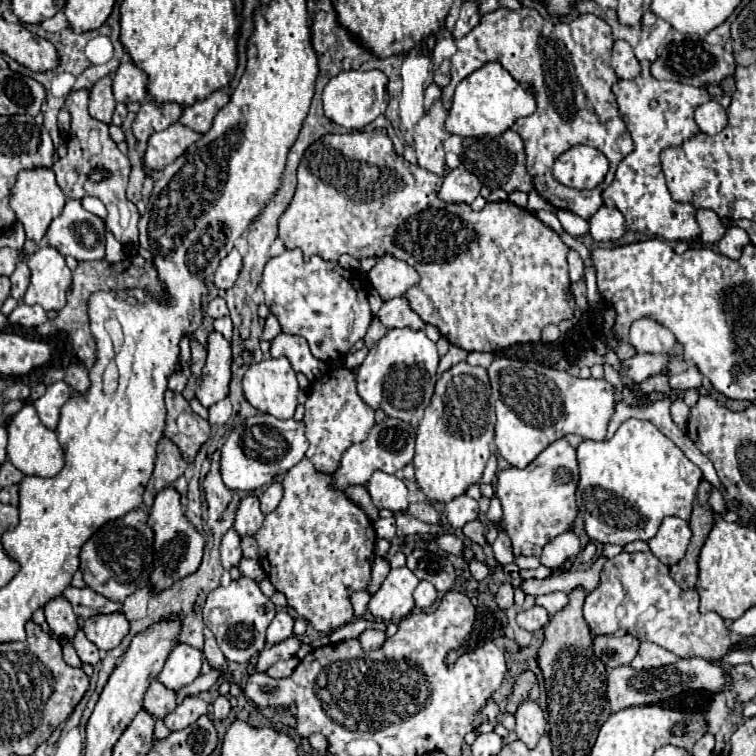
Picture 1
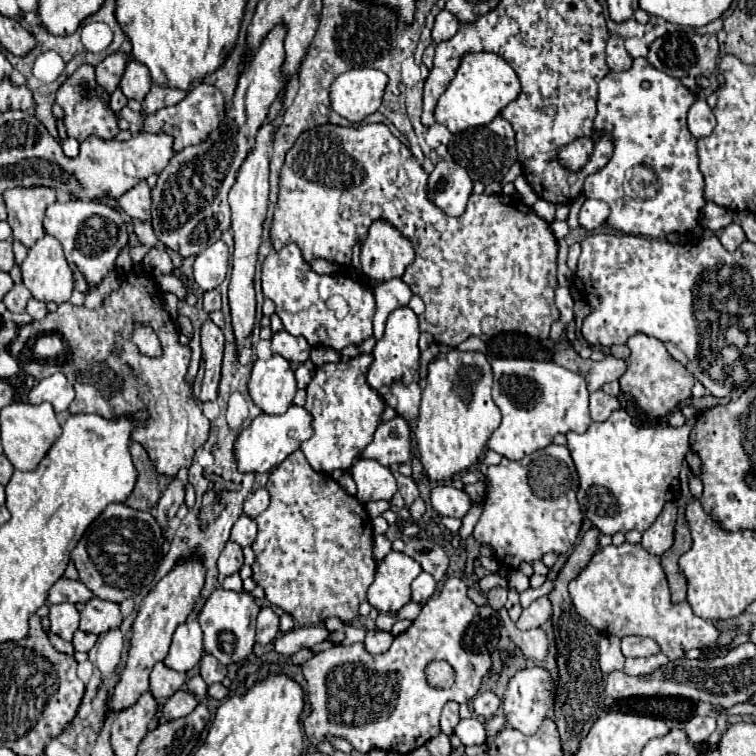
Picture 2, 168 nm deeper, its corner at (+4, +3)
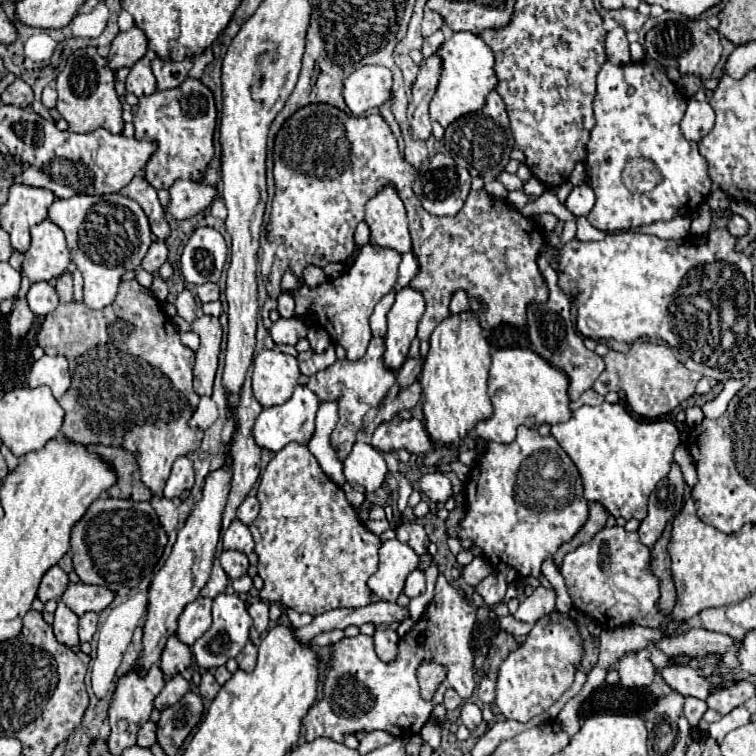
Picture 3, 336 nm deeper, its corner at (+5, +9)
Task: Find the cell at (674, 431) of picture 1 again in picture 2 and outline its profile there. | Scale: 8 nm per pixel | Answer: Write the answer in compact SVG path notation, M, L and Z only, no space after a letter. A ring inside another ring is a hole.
M604 391L590 393L590 419L592 421L604 421L616 409L620 409L620 401L616 397L606 395Z

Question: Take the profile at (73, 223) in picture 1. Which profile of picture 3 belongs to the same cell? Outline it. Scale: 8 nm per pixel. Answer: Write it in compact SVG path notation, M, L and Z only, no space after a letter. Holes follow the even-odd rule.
M119 193L55 199L49 207L49 219L65 233L71 261L77 265L85 281L85 305L91 309L103 309L113 303L121 275L127 269L139 269L139 263L153 241L149 221L139 203Z

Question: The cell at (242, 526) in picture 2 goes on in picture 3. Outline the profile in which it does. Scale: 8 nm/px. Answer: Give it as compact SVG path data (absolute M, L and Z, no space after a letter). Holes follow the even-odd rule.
M235 519L223 535L223 548L224 550L239 549L249 555L253 551L253 537L249 527L239 519Z

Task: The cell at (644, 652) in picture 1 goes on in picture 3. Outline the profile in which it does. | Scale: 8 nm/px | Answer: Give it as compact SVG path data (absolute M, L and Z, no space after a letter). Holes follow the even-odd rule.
M641 649L637 653L627 653L621 657L617 671L625 687L649 687L655 679L657 669L651 661L651 651Z

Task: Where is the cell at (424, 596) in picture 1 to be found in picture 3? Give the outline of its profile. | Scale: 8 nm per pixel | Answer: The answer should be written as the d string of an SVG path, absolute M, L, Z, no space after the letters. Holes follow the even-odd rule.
M415 569L407 581L405 581L405 595L407 597L417 597L425 591L425 573L421 573L421 569Z

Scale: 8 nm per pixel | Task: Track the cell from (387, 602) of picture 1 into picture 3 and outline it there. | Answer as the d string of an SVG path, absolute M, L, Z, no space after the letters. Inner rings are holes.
M397 539L385 541L379 549L379 569L367 581L369 589L381 601L397 601L407 575L417 569L417 561L419 557L409 545Z

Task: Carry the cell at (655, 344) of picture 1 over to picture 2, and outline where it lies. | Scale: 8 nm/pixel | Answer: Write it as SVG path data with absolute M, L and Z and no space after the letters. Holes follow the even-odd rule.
M634 335L628 339L630 357L626 359L626 371L618 379L624 393L630 393L638 407L648 417L666 417L670 415L682 401L690 399L690 391L694 385L694 377L686 371L682 363L678 363L664 347L662 341L648 335Z

